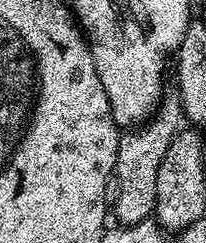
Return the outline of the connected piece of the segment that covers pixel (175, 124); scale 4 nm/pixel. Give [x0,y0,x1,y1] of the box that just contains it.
[114,94,186,225]

